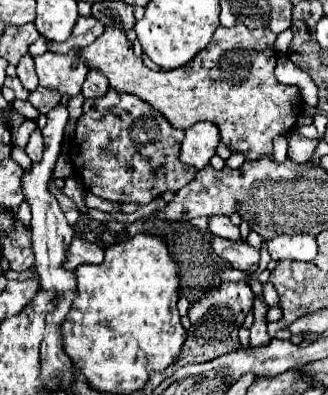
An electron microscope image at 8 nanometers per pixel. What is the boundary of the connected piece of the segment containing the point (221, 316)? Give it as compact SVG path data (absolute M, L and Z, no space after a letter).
M238 281L238 283L222 283L220 287L216 287L216 291L208 291L204 299L198 299L196 303L192 303L188 309L192 327L188 329L188 337L182 345L176 365L204 363L220 355L226 355L230 351L236 351L240 347L238 329L244 323L244 317L252 309L252 299L254 299L254 293L250 285L244 281Z

